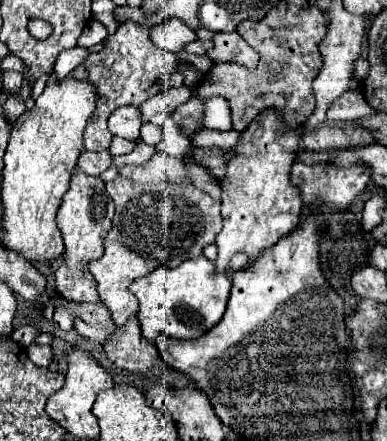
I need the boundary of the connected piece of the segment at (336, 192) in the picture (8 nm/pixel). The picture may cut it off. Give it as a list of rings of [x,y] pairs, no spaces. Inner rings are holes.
[[[295,160],[291,168],[291,182],[301,190],[303,202],[311,204],[315,200],[323,200],[325,204],[335,204],[337,208],[347,208],[357,194],[361,194],[371,178],[371,168],[363,162],[357,162],[349,168],[343,168],[335,162],[317,162],[317,164],[303,164],[301,160]]]

